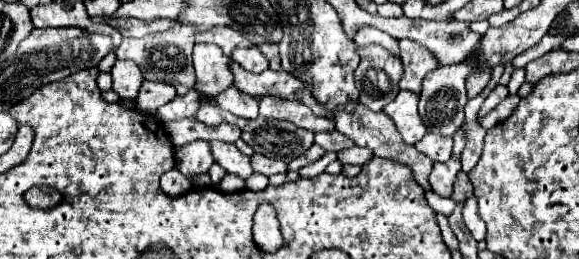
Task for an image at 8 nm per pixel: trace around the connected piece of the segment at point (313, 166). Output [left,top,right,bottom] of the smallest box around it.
[300,153,336,177]

